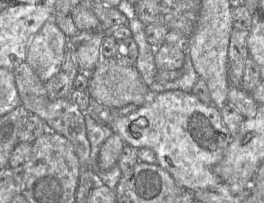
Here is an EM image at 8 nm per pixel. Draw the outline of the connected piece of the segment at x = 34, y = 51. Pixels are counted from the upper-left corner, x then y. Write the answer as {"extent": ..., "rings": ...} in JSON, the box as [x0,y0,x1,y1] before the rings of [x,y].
{"extent":[26,16,68,83],"rings":[[[53,16],[32,38],[27,50],[26,62],[44,83],[60,71],[68,39]]]}

